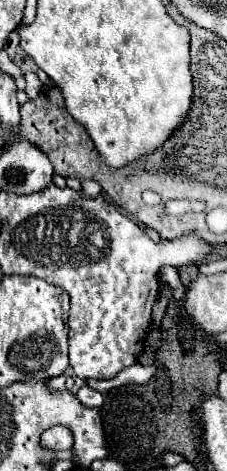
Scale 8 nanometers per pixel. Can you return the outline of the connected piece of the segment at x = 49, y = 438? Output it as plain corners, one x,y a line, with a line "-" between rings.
57,425
57,427
49,427
41,435
41,445
43,445
43,449
49,449
49,451
65,451
65,449
71,449
73,437
71,437
69,429

